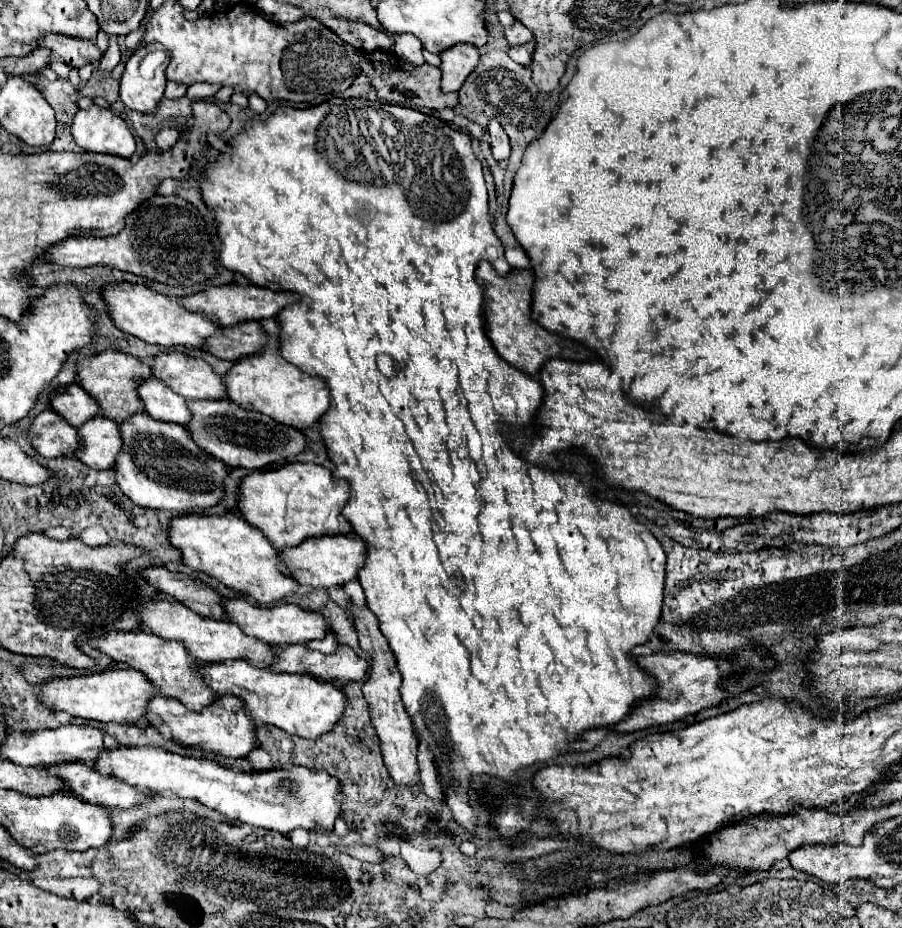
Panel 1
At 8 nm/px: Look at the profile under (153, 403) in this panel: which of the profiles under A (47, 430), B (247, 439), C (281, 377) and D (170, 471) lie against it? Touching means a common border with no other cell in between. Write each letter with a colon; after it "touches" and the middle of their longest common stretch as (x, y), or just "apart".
A: apart
B: touches (189, 413)
C: apart
D: touches (162, 419)

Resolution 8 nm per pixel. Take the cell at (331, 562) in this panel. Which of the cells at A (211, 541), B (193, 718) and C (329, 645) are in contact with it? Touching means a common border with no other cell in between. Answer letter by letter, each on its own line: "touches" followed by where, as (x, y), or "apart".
A: touches (286, 572)
B: apart
C: apart

